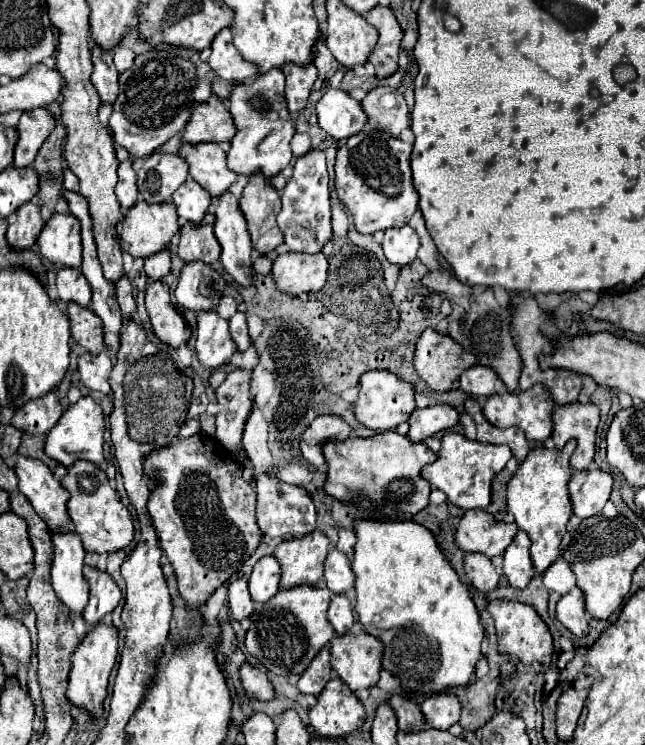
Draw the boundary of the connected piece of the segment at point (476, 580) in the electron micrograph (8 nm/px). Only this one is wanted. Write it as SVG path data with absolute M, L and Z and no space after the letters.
M468 553L464 557L464 571L468 575L468 581L480 593L492 593L498 587L500 575L496 573L496 569L490 563L490 559L480 555L480 553Z

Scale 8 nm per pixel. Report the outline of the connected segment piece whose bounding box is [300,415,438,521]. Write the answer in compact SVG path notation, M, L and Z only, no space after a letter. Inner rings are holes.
M320 415L310 423L306 433L302 435L300 451L304 459L320 471L324 471L328 463L326 493L340 501L348 501L350 497L358 493L366 495L368 499L382 505L384 521L394 521L394 519L400 519L404 515L414 515L420 509L424 509L428 505L428 495L432 487L426 479L422 479L420 469L432 463L438 455L432 453L424 443L412 443L408 435L400 435L396 431L376 433L368 439L364 437L348 439L350 431L352 431L350 425L342 417ZM322 447L324 447L324 453L322 453ZM386 511L388 511L388 519L386 519Z

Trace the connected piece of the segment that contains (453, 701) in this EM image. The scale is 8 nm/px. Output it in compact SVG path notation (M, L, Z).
M430 695L422 703L422 711L426 715L426 721L434 729L448 729L450 725L458 723L460 719L460 699L454 695Z

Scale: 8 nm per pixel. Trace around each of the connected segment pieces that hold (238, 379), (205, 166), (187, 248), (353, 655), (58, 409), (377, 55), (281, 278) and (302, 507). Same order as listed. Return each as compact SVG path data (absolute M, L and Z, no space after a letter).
M230 371L224 383L216 389L216 401L220 405L220 411L216 415L216 439L228 451L234 451L240 445L244 425L254 409L250 395L250 377L252 371Z
M182 141L178 155L190 165L192 179L200 183L212 197L220 197L238 179L238 175L226 167L226 153L216 143L190 145Z
M206 215L202 223L192 225L186 223L180 229L180 245L178 245L178 255L190 263L190 261L204 261L204 263L214 263L220 259L220 243L214 237L214 215Z
M344 633L344 635L334 635L330 641L330 663L334 671L340 675L340 679L352 689L370 689L378 683L380 679L380 667L382 667L382 643L380 639L364 633Z
M54 389L44 395L44 399L32 399L32 403L24 403L20 411L12 417L12 425L28 435L44 435L54 423L62 417L62 405L56 399Z
M374 7L366 13L366 21L372 23L380 37L374 47L374 51L368 55L368 63L374 65L376 77L384 79L396 73L398 69L398 55L400 55L400 41L402 41L402 29L392 13L390 7Z
M280 253L272 267L276 287L288 295L320 291L326 283L326 271L328 261L322 253Z
M262 473L256 479L256 517L258 527L268 537L290 537L290 535L308 535L316 529L316 507L306 493L306 489L288 485L278 479L276 473Z

